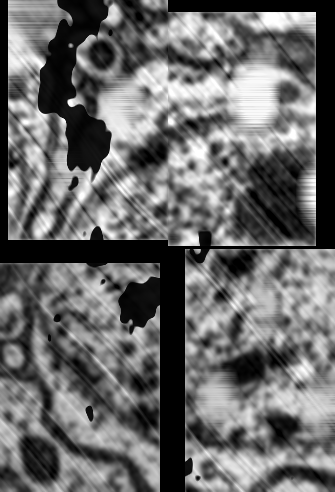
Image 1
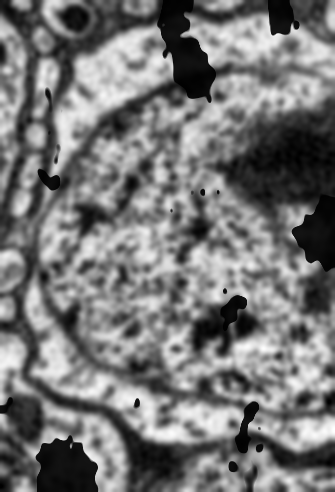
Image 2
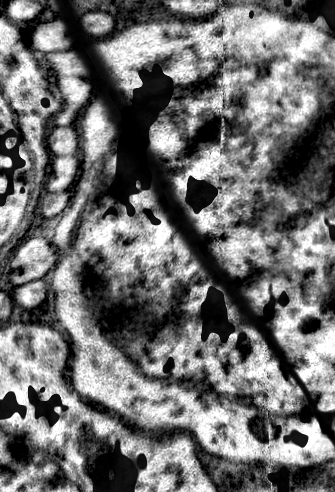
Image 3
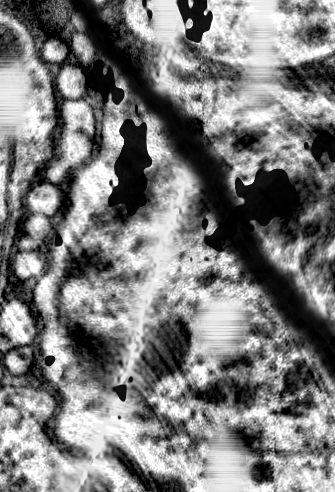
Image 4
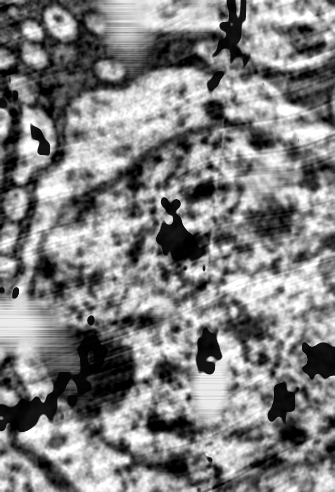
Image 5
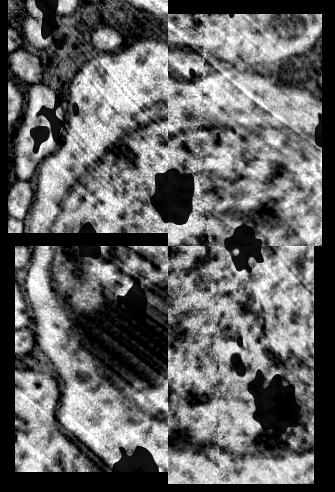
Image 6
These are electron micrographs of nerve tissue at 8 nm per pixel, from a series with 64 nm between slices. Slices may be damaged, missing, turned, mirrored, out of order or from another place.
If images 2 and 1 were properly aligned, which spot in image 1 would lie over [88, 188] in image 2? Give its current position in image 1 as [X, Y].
[110, 218]

